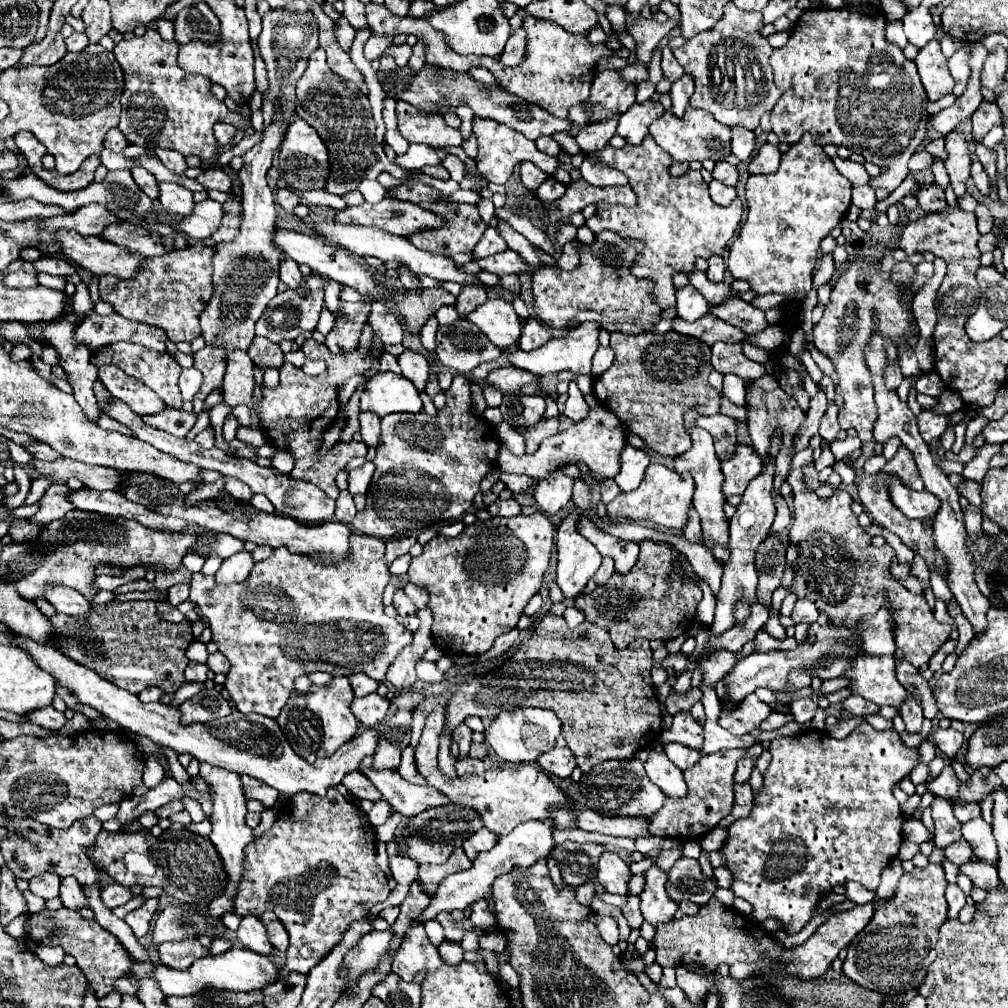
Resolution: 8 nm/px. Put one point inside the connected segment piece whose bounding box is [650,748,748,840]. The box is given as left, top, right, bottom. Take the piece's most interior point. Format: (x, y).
(710, 797)

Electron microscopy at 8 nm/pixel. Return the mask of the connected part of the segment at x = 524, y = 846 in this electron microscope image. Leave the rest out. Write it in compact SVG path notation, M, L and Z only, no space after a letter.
M534 820L518 824L516 830L512 830L508 836L504 836L504 838L500 838L496 842L496 848L492 848L488 852L480 852L472 860L472 866L468 870L460 870L460 872L454 872L454 874L446 876L440 882L438 890L432 894L432 902L420 912L420 916L416 920L412 920L410 926L424 924L426 920L436 918L440 912L452 912L454 908L464 910L468 904L484 898L492 890L492 884L494 884L496 878L508 874L516 866L520 866L520 868L532 866L536 860L546 858L550 854L552 846L554 846L554 842L552 842L552 824L540 824L540 822L534 822Z

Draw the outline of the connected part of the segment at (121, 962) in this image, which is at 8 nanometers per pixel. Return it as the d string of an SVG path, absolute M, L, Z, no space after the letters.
M44 908L38 914L28 914L26 918L26 934L42 946L62 946L66 954L76 958L78 968L84 972L84 976L90 980L92 988L98 992L98 996L106 996L112 990L112 980L128 974L136 960L130 958L126 948L116 940L116 936L108 934L100 924L82 918L78 912L72 912L68 908L60 910L48 910Z

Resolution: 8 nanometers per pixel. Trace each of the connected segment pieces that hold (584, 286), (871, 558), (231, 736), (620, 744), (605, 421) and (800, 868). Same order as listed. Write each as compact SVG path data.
M604 230L592 244L584 244L578 238L570 240L570 244L578 250L580 264L570 271L546 265L536 270L532 278L532 292L536 300L532 316L556 328L574 328L574 314L578 310L596 310L598 314L608 316L610 322L654 324L660 320L662 310L656 308L648 296L648 280L638 280L630 272L636 256L640 256L644 250L642 240L626 240L616 232Z
M800 468L788 474L788 484L794 490L794 518L790 528L790 540L798 550L798 568L794 572L794 582L790 588L776 588L772 594L772 610L763 629L776 640L786 638L785 631L778 624L778 614L784 598L796 594L798 600L812 600L820 612L826 612L830 624L836 628L856 628L858 620L876 614L884 604L894 620L894 640L904 652L904 658L920 668L950 636L950 624L940 624L926 598L912 594L890 574L890 564L894 558L892 546L876 548L870 542L866 530L860 528L856 514L852 512L852 496L838 488L830 498L820 498L808 492L800 500L800 490L810 490L804 482Z
M18 638L14 644L18 644L20 648L28 650L28 654L32 654L34 662L40 664L42 670L50 672L56 680L60 680L62 686L66 686L74 696L78 696L78 700L82 704L88 704L92 708L96 708L102 716L118 722L122 728L128 728L130 732L138 734L138 736L148 736L154 744L164 746L174 750L176 754L192 754L194 758L198 758L200 762L208 762L214 766L222 766L230 772L238 772L238 774L248 774L272 788L276 788L282 794L296 794L296 792L312 792L312 794L320 794L324 796L326 788L336 786L342 782L346 772L356 770L356 764L360 764L366 756L374 754L376 746L378 746L378 736L380 736L380 726L386 724L398 710L408 710L414 712L418 704L424 702L424 692L422 690L408 690L402 692L398 696L394 696L390 700L390 710L386 714L386 718L376 724L374 728L362 730L358 736L354 736L350 742L342 744L330 758L320 758L312 764L308 764L304 758L300 758L290 742L286 740L284 732L280 730L278 722L268 718L268 716L260 716L260 714L242 714L238 710L234 710L232 714L218 718L216 726L204 726L204 724L182 724L182 712L180 706L174 704L164 704L164 702L154 702L154 704L144 704L140 702L140 698L136 694L130 694L122 688L116 688L112 682L104 680L102 676L98 676L96 672L92 672L90 668L84 668L82 664L70 660L68 656L60 654L56 648L46 646L46 644L38 644L38 642L30 642L26 638Z
M546 614L538 624L538 628L528 638L528 642L524 642L522 648L518 648L518 652L512 658L508 658L500 668L486 674L470 674L466 676L464 682L460 682L454 688L448 702L446 736L452 738L452 732L468 716L494 720L500 712L514 712L520 708L548 708L560 718L562 738L574 752L582 772L588 772L592 766L610 758L628 760L638 750L652 746L662 732L660 702L656 698L656 690L650 678L650 668L652 668L652 648L648 640L644 638L634 640L628 648L620 650L614 646L608 632L600 626L590 626L588 622L584 622L582 626L570 630L564 618Z
M594 406L590 408L584 420L574 422L564 432L558 432L548 440L544 440L534 454L514 456L514 454L508 454L508 448L504 444L500 444L498 468L508 474L526 474L534 480L540 480L548 476L548 472L554 472L558 466L572 464L578 460L578 462L584 462L592 472L606 478L614 478L620 472L620 452L624 450L626 444L628 444L628 426L618 416L614 416L614 412L610 412L608 408Z
M862 722L848 738L844 740L836 740L832 736L828 736L826 732L816 732L816 730L810 730L810 732L804 732L804 734L798 734L798 736L784 736L784 738L776 738L772 740L772 746L770 746L770 754L772 754L772 762L768 766L768 772L764 776L764 788L754 794L754 808L750 812L748 818L744 820L736 820L730 828L728 828L728 840L722 848L722 854L726 858L726 866L732 870L734 874L734 882L732 882L732 892L738 896L738 898L744 898L748 900L752 906L754 906L754 912L752 912L752 920L756 922L762 922L766 918L778 918L784 922L784 930L788 934L796 934L800 932L808 920L810 920L810 912L816 908L816 902L810 902L810 892L814 892L816 896L818 894L824 894L824 892L830 892L832 888L836 886L844 886L846 882L854 880L854 882L860 882L862 886L870 888L870 890L876 890L878 884L880 884L880 872L882 868L894 860L894 856L898 854L900 850L900 844L902 844L902 824L904 824L904 814L900 810L900 804L898 800L894 798L892 794L892 788L906 776L910 776L910 772L920 764L920 750L918 748L910 748L906 746L902 740L900 740L900 734L896 730L884 730L884 732L878 732L874 730L868 722Z

